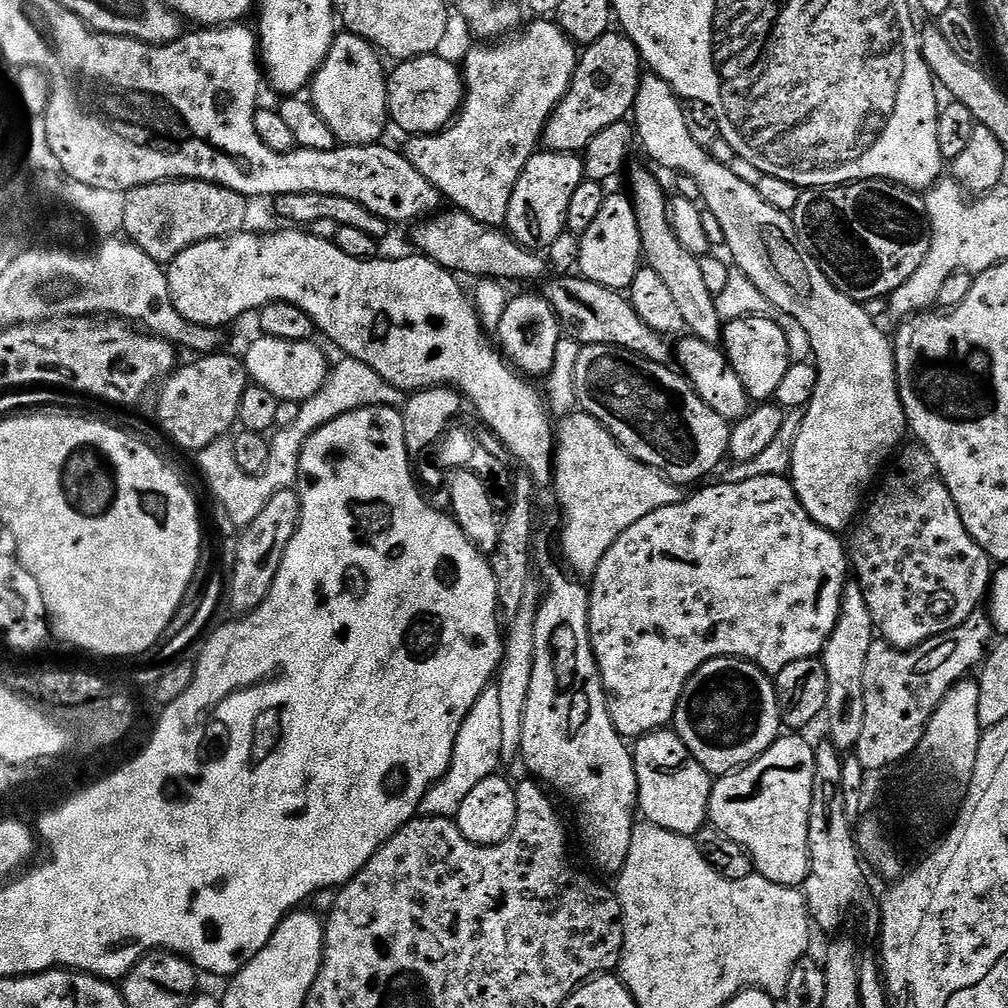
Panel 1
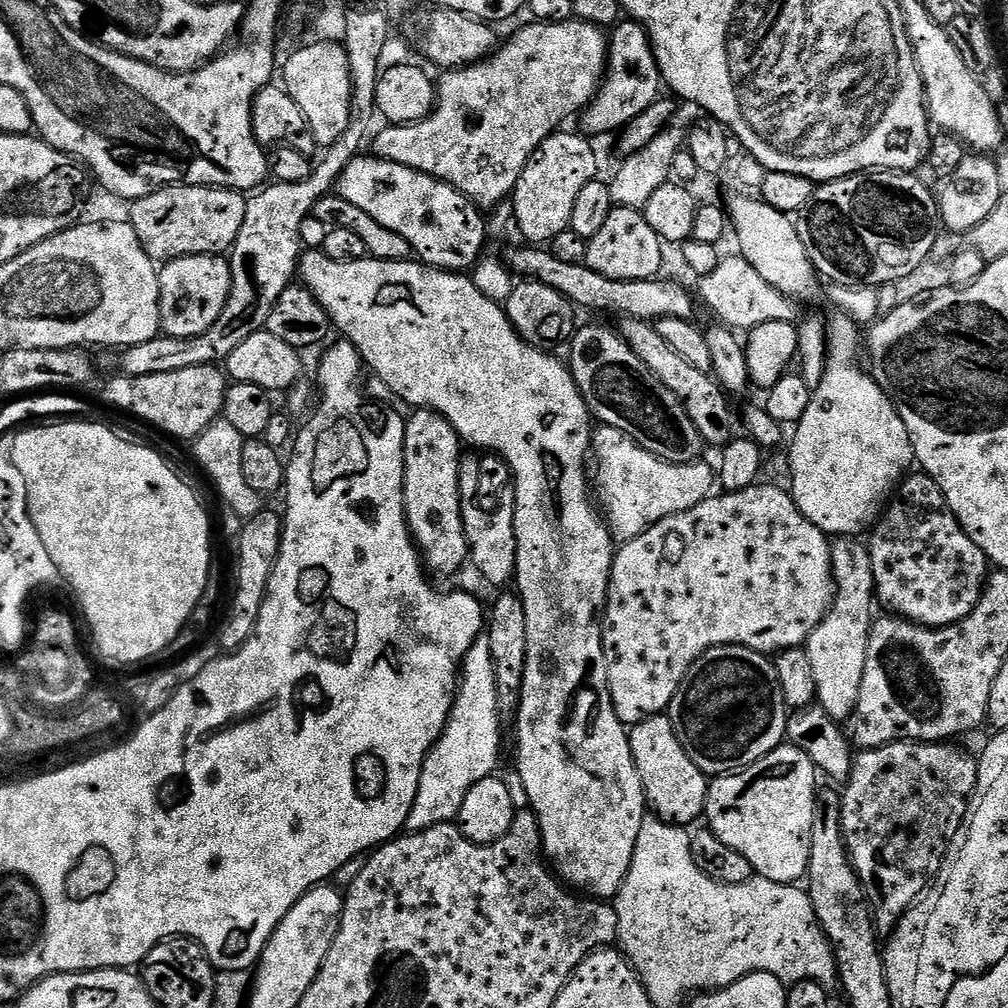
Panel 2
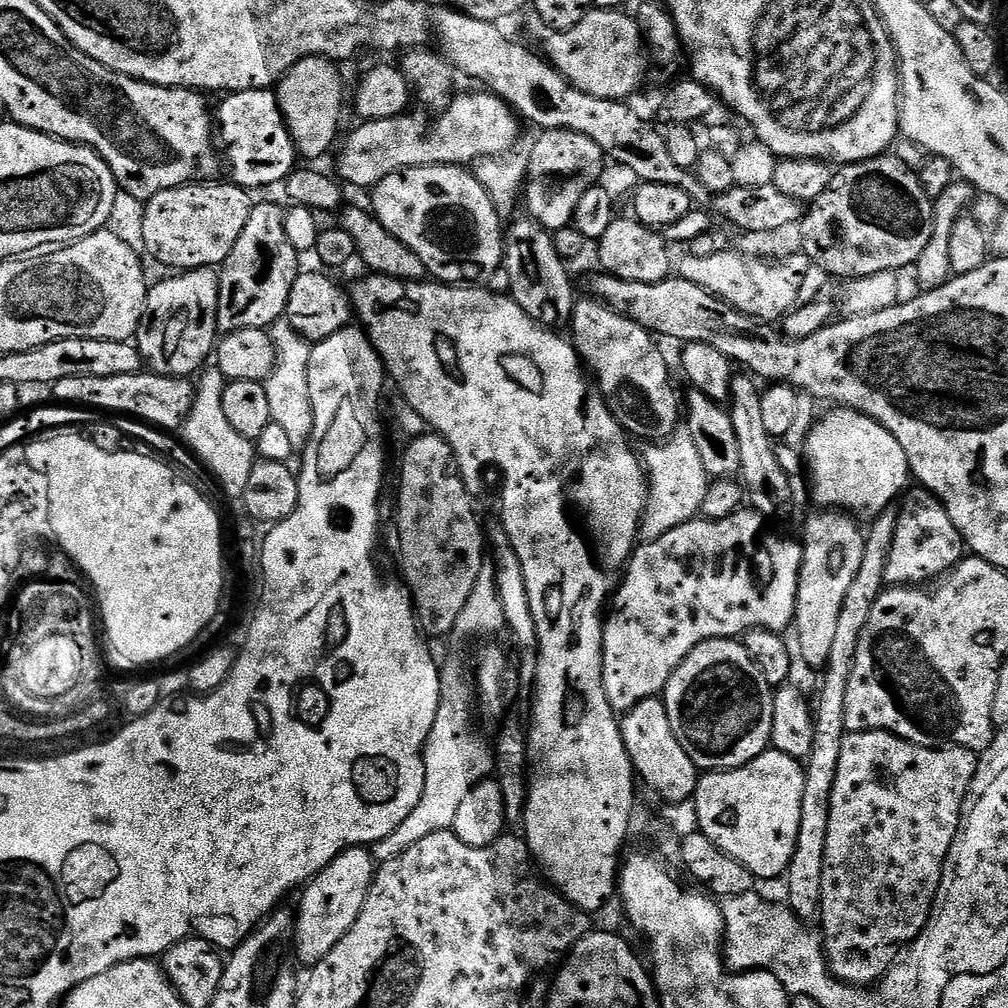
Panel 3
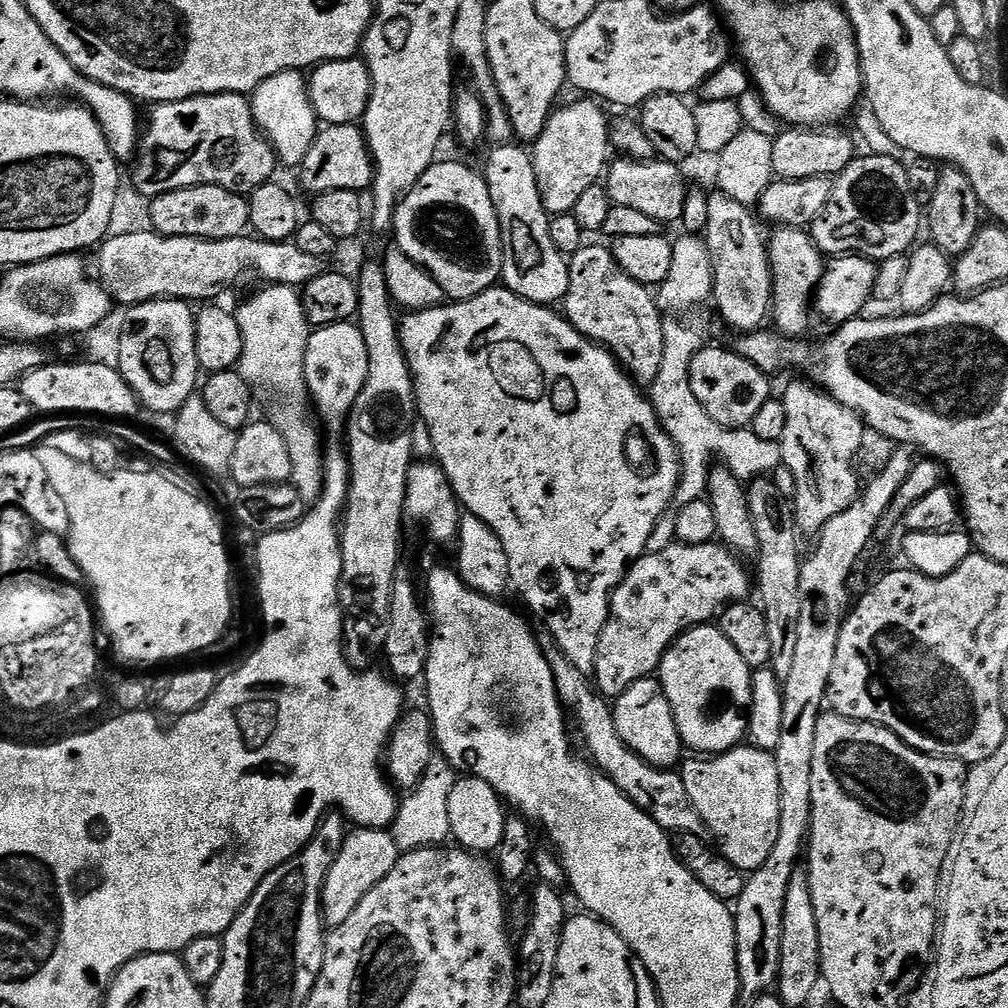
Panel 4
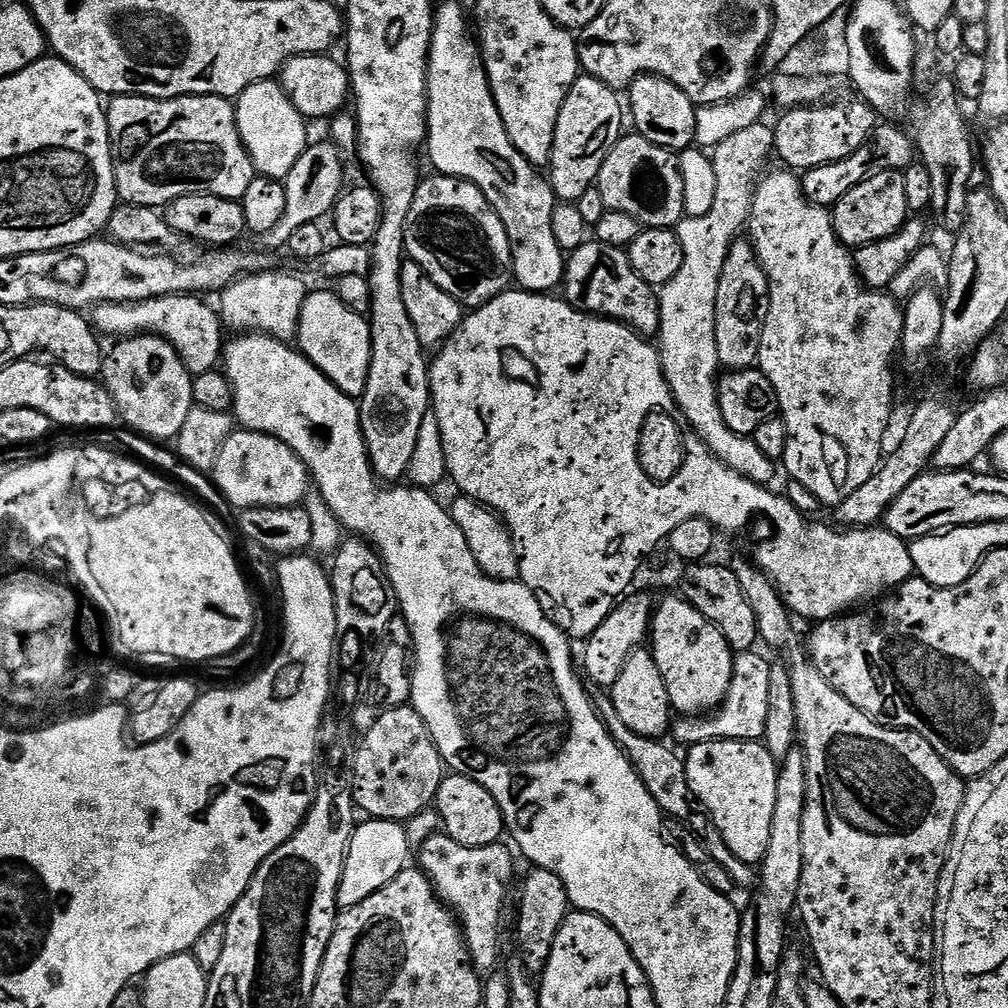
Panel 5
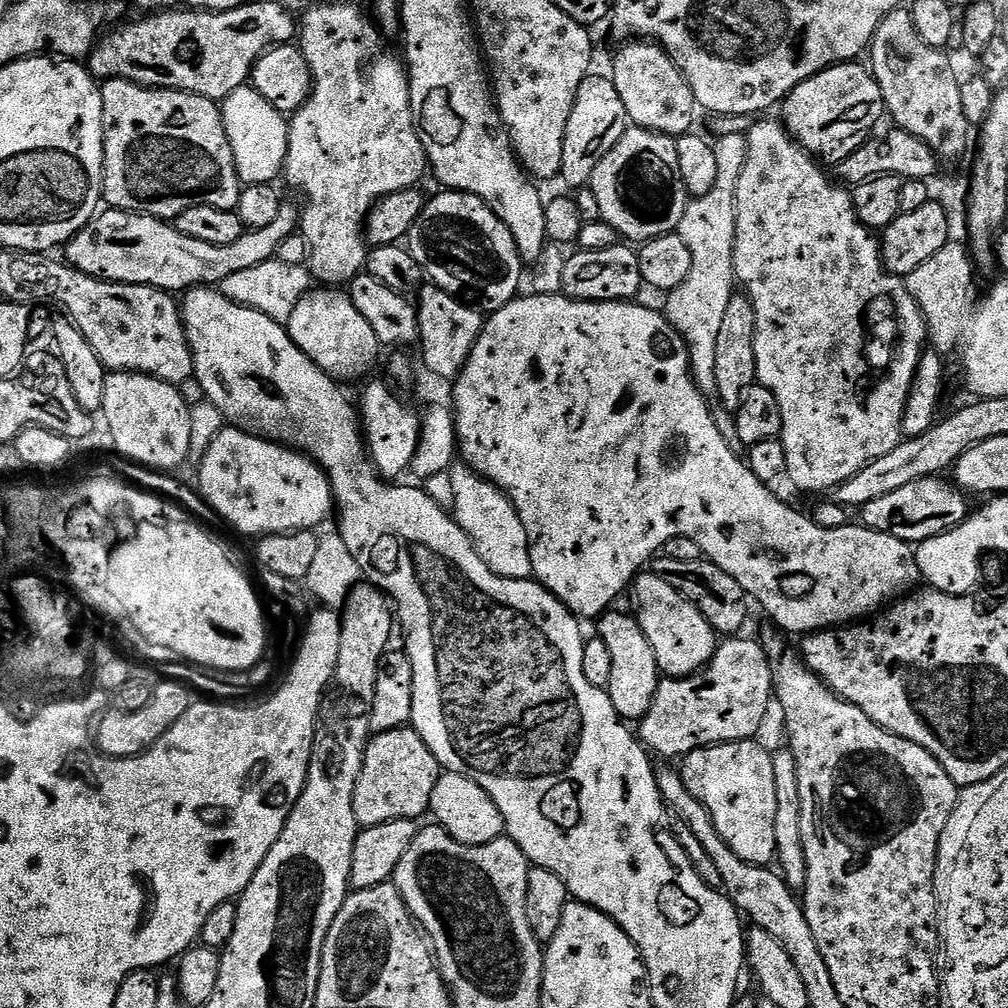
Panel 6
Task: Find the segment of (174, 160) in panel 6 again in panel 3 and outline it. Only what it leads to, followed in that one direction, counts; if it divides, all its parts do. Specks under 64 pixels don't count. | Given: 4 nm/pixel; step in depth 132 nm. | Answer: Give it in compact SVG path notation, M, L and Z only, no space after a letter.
M251 88L241 92L229 92L221 100L224 101L214 108L214 128L218 133L218 148L222 153L226 172L232 175L229 176L231 183L249 190L268 188L271 184L283 185L285 178L297 167L298 153L290 138L290 130L286 126L284 115L280 113L280 103L276 100L275 91Z

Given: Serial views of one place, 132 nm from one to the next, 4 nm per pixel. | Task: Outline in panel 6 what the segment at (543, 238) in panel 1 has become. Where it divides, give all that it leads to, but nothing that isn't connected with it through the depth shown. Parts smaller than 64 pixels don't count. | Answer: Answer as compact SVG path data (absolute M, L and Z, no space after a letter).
M589 74L578 86L574 106L568 115L564 141L562 142L562 166L559 179L565 180L572 190L579 190L592 179L592 172L601 156L622 138L628 115L626 106L622 106L622 98L618 98L618 90L607 75Z

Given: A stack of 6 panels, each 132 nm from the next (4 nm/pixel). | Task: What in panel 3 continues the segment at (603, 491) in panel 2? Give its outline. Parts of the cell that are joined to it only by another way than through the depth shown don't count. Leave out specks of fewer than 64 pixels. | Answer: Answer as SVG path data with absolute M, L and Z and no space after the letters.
M673 434L663 442L641 443L638 455L648 477L648 501L644 503L644 513L640 515L638 536L643 543L649 544L662 538L662 534L670 534L672 528L697 519L710 477L702 466L698 449L687 434Z

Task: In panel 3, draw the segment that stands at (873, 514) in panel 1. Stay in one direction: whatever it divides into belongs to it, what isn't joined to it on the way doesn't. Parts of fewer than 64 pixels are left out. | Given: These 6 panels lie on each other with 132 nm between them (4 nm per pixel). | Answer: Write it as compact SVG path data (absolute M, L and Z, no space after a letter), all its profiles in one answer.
M923 486L913 487L903 497L903 500L904 505L901 506L900 504L898 508L894 540L886 558L884 583L888 586L924 586L929 582L935 582L944 577L958 561L964 559L966 545L958 526L954 526L954 522L950 522L950 514L944 508L944 505L927 488Z

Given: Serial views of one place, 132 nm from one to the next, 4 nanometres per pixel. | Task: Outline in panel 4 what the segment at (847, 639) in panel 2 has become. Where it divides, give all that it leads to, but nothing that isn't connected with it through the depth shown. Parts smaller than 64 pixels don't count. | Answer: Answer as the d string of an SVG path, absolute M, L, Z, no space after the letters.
M815 383L792 384L782 393L786 406L786 430L780 439L783 467L794 474L794 511L801 533L819 534L830 518L842 514L860 492L856 459L864 448L866 425L859 416L842 406Z

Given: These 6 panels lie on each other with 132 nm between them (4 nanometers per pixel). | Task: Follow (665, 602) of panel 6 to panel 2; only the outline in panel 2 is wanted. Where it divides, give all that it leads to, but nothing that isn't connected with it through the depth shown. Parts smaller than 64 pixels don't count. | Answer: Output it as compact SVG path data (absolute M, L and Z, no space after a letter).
M723 644L721 648L711 648L688 667L686 678L678 686L678 694L674 694L666 715L686 754L690 754L705 774L731 774L749 768L785 743L790 709L780 689L775 663L765 653L740 644Z

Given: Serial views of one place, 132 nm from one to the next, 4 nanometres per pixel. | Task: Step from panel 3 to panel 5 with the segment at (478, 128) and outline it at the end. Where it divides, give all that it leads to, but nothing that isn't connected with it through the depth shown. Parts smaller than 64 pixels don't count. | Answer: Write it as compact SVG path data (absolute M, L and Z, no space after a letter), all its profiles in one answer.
M309 143L307 150L294 162L294 170L282 181L286 190L286 210L282 214L278 226L262 236L263 247L268 250L283 249L290 242L291 236L302 226L314 224L331 213L340 193L345 191L344 160L341 149L335 143L328 144Z

